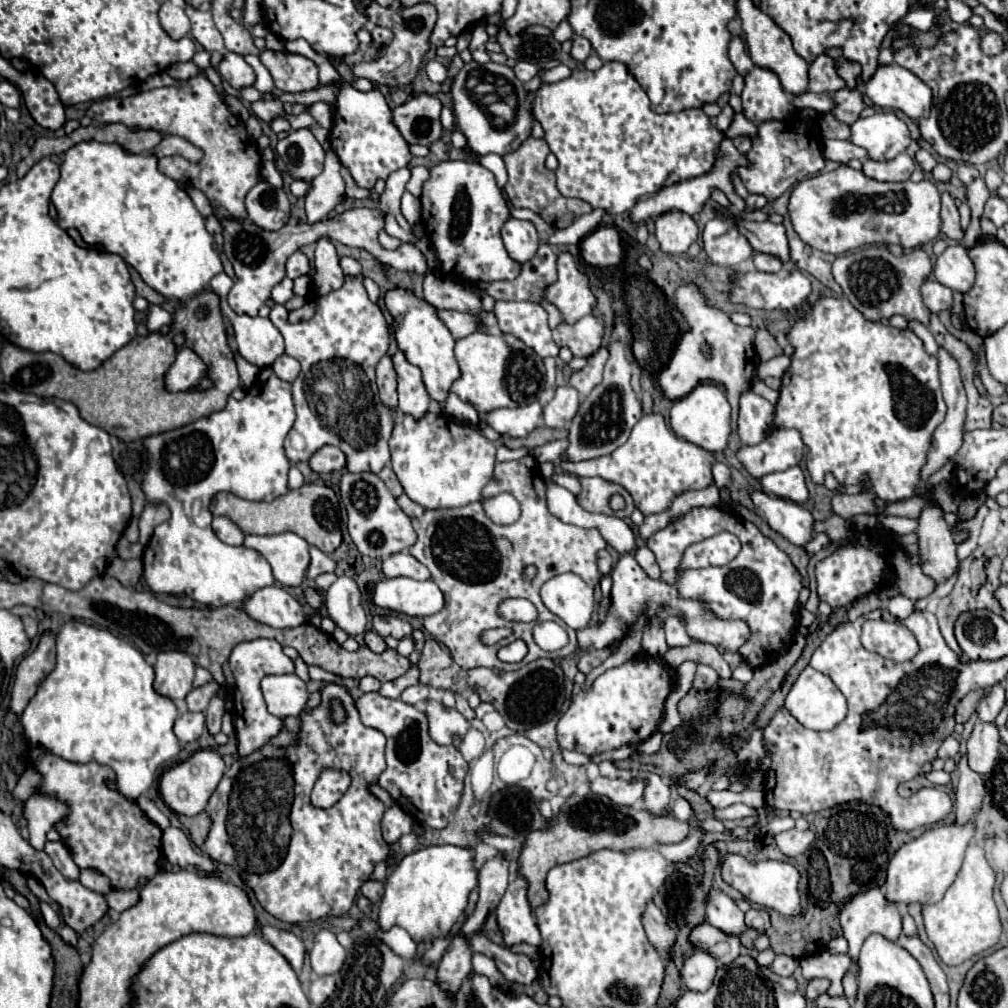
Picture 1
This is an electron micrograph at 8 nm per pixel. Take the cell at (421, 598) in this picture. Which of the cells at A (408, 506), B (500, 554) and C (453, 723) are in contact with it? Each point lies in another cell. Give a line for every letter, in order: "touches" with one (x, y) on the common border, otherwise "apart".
A: apart
B: touches (442, 595)
C: apart

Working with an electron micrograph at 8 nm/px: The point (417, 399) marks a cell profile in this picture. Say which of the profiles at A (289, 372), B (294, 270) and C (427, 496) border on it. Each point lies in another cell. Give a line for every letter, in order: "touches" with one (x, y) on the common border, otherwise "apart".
A: apart
B: apart
C: touches (414, 417)

